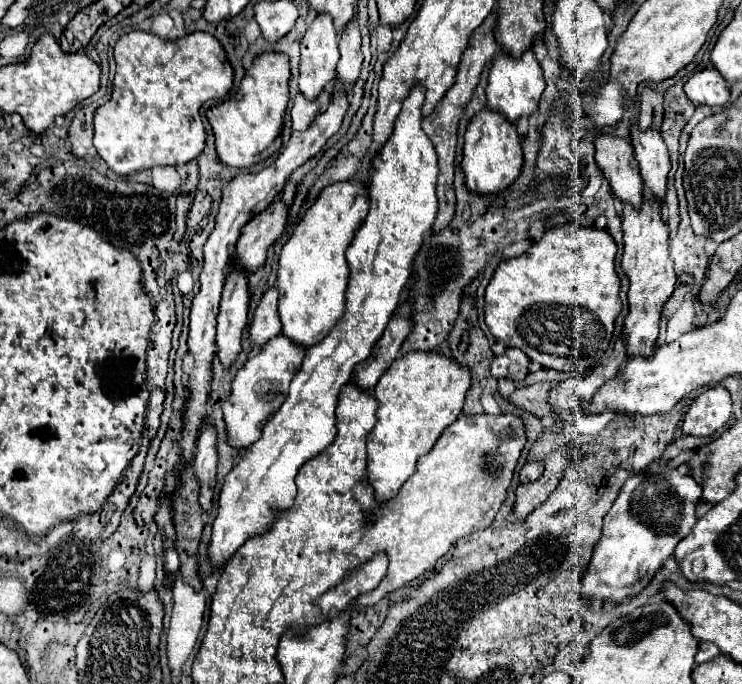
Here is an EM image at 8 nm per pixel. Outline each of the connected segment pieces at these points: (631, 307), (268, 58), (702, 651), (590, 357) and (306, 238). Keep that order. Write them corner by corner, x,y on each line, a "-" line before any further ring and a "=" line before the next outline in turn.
644,200
640,210
632,206
624,206
622,218
624,230
624,254
622,254
622,270
630,280
628,288
628,316
624,320
622,334
626,336
626,352
632,356
652,356
654,344
658,340
658,322
660,312
668,296
672,294
676,272
672,268
670,252
668,252
668,226
662,220
660,204
652,200
=
264,52
254,58
246,78
240,84
240,96
234,102
220,102
206,112
216,138
216,154
224,166
250,168
264,162
280,148
280,134
288,106
288,56
278,52
=
698,642
698,652
696,652
694,660
696,660
696,664
702,664
702,662
712,660
718,654
720,654
720,650
712,642
=
570,223
548,230
530,246
528,252
502,262
486,288
486,324
494,338
514,348
506,348
502,356
492,360
492,376
520,382
528,376
530,360
544,368
562,372
584,372
592,364
600,362
610,344
614,320
622,308
618,296
620,278
614,268
614,256
616,244
606,230
=
358,180
332,184
322,190
294,228
292,238
282,246
276,278
276,288
280,292
278,316
282,334
290,342
302,348
318,344
344,314
344,294
348,284
348,262
344,252
352,242
356,228
360,228
368,206
368,192

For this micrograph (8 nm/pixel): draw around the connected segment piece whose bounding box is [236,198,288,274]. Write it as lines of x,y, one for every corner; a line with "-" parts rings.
284,200
272,202
260,214
256,214
244,228
236,244
236,262
240,262
252,274
256,268
264,266
268,248
284,232
288,218
288,208

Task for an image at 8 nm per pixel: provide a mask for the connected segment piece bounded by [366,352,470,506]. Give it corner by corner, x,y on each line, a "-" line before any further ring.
408,352
402,358
396,358
390,368
380,376
378,384
374,386
374,398
378,402
376,410
376,426
372,428
368,436
368,482
374,488
374,496
378,506
382,506
386,500
394,498
402,484
412,476
416,470
416,460
424,454
428,454
440,434
458,418
464,406
464,394
468,390
470,376
468,368
462,368
454,360
434,354
434,352

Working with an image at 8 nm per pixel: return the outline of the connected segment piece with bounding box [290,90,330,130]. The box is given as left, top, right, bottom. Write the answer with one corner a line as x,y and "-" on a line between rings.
324,90
324,94
318,96
318,100
304,100
304,96
300,96
300,92
294,98
294,108
290,112
292,118
292,130
304,130
310,126
312,118
316,114
320,114
330,100
330,92

